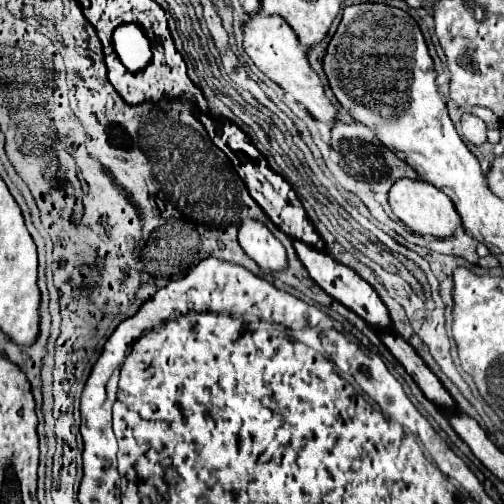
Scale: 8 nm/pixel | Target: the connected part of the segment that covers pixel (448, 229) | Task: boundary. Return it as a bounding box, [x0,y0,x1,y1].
[388,178,462,238]

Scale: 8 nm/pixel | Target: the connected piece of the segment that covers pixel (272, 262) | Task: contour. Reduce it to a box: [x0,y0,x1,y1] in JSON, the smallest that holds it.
[238,220,288,272]

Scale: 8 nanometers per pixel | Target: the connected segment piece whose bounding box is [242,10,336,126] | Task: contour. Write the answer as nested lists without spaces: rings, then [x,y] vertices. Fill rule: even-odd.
[[[258,10],[254,14],[248,14],[248,22],[244,22],[242,32],[244,32],[244,50],[252,58],[252,62],[260,68],[260,72],[266,74],[270,80],[274,80],[286,92],[286,96],[304,104],[304,108],[314,118],[332,126],[336,118],[336,108],[324,96],[322,80],[310,68],[306,60],[306,50],[300,46],[298,36],[292,32],[292,28],[280,16],[268,16],[262,10]]]

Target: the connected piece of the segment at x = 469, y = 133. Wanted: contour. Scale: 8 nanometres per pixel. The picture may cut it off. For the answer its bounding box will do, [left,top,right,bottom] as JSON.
[462,112,486,146]

